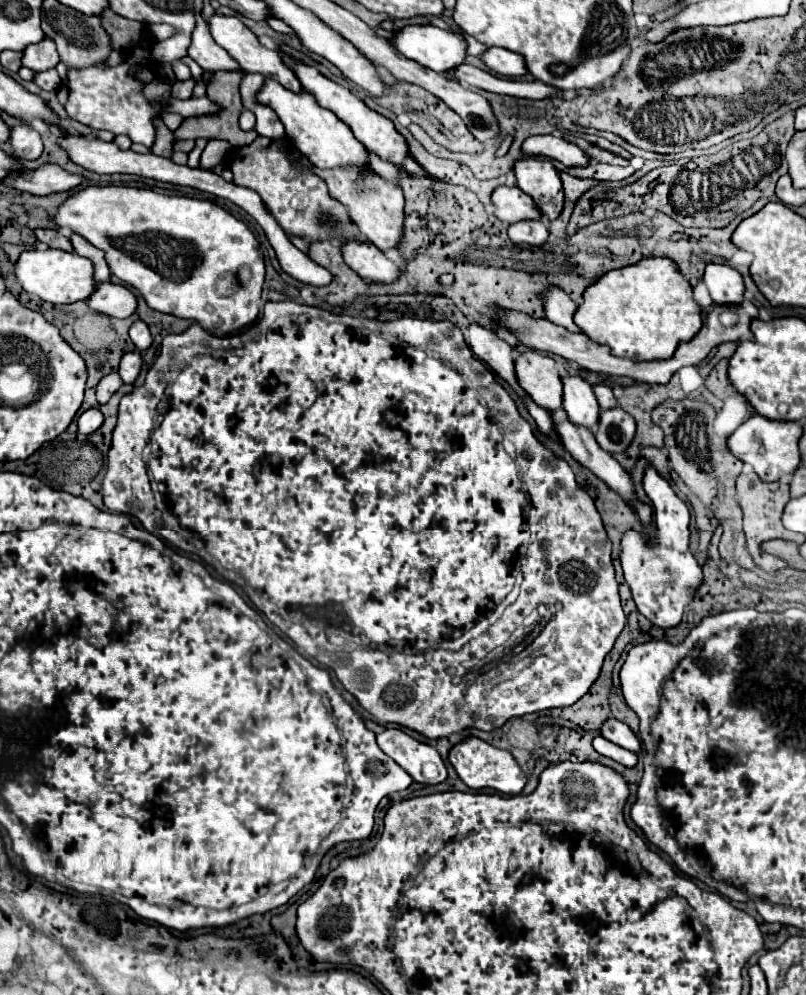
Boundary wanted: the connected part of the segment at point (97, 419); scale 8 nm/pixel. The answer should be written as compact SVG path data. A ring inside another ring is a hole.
M97 408L85 410L77 420L79 434L93 434L101 424L103 424L103 414Z

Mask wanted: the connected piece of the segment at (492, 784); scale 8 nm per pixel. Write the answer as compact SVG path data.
M469 736L463 742L455 744L449 750L447 760L451 762L451 766L455 768L459 778L473 790L493 788L493 790L503 792L503 794L519 794L527 782L525 774L519 770L515 758L507 750L499 750L499 748L487 744L485 740L477 738L477 736Z

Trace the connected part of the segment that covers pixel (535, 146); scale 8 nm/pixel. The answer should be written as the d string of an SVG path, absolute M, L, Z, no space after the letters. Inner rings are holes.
M553 134L547 136L529 136L523 146L521 152L527 156L541 156L541 158L549 158L549 160L559 160L565 166L585 166L589 162L589 156L577 148L575 144L557 138Z

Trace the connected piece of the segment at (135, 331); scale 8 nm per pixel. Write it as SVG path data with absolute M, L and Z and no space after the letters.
M141 320L133 322L133 326L129 328L129 336L131 336L131 340L133 340L133 344L135 344L137 350L147 350L147 348L151 346L149 328L147 328L147 324L141 322Z

